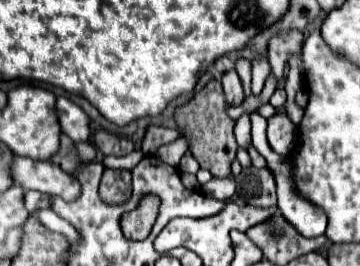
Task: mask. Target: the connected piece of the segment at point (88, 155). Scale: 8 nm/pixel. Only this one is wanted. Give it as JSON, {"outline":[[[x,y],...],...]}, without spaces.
{"outline":[[[78,143],[78,145],[76,145],[76,149],[78,149],[78,153],[80,153],[80,159],[82,159],[84,163],[90,163],[90,161],[94,161],[97,149],[94,145],[92,145],[92,143]]]}

